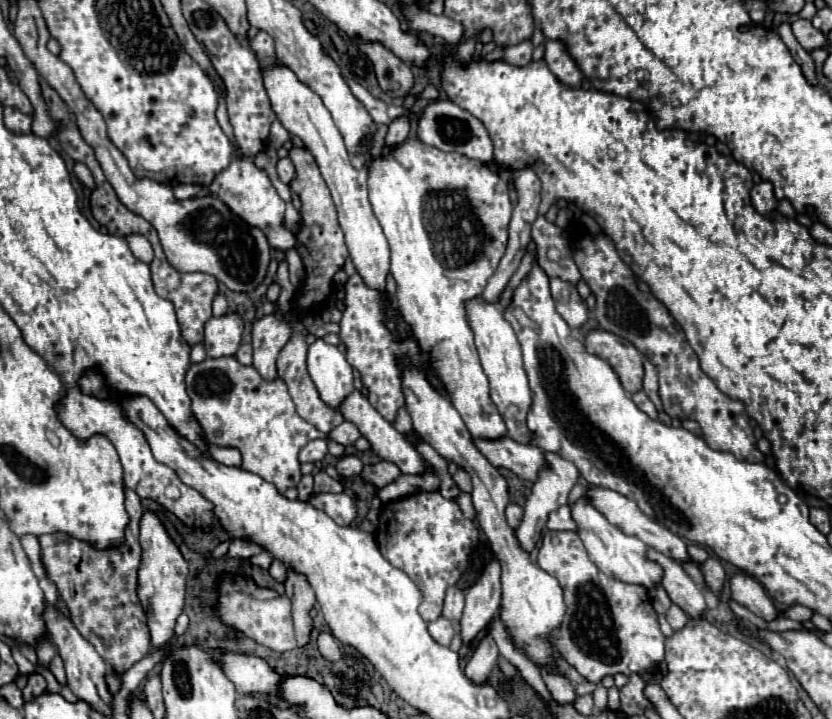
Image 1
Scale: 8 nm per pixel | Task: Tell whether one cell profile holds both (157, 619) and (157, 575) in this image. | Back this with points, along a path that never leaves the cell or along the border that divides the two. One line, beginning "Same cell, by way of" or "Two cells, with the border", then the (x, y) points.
Same cell, by way of (158, 588)

